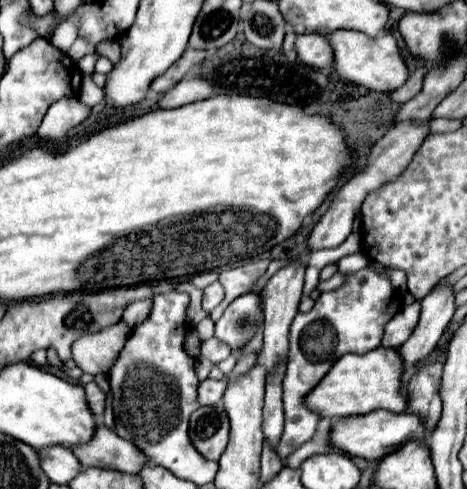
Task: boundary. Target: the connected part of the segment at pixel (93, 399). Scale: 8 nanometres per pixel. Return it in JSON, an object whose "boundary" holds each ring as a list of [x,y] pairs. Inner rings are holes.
{"boundary":[[[96,382],[86,384],[86,400],[90,404],[90,410],[96,416],[102,416],[104,414],[104,408],[106,408],[106,392],[102,392]]]}

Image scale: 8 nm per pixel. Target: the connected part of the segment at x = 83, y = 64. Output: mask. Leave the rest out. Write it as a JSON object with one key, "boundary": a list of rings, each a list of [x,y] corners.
{"boundary":[[[95,51],[94,53],[85,55],[81,60],[78,61],[78,68],[82,74],[91,74],[94,72],[95,64],[100,54]]]}

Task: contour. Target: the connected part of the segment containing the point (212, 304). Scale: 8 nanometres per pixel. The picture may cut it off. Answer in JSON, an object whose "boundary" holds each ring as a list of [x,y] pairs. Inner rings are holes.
{"boundary":[[[214,282],[214,284],[210,284],[208,288],[204,288],[202,308],[204,308],[206,312],[210,312],[212,308],[216,308],[216,306],[222,302],[222,298],[224,298],[224,290],[222,290],[220,282]]]}

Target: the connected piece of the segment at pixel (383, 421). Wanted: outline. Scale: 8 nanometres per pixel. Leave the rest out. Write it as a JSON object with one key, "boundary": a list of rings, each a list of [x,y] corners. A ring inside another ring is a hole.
{"boundary":[[[376,410],[366,416],[350,416],[350,418],[342,418],[340,422],[336,422],[330,432],[330,442],[336,448],[342,448],[348,454],[360,456],[366,460],[380,460],[382,456],[392,454],[394,448],[404,446],[412,438],[414,440],[424,438],[424,424],[420,424],[420,416],[416,416],[412,412],[392,414],[392,412]]]}

